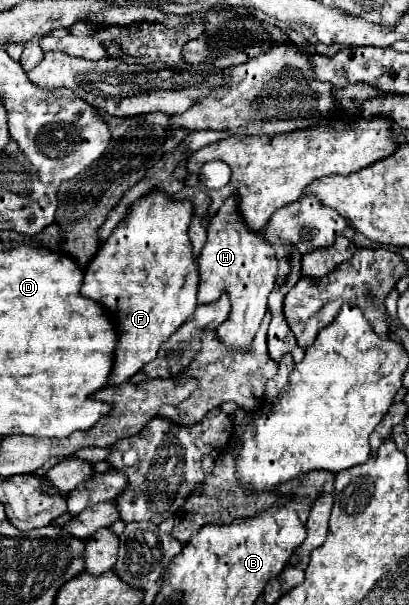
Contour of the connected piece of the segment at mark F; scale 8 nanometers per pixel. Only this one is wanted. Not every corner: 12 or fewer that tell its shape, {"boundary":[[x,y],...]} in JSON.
{"boundary":[[148,191],[86,267],[112,385],[198,307],[194,203]]}

